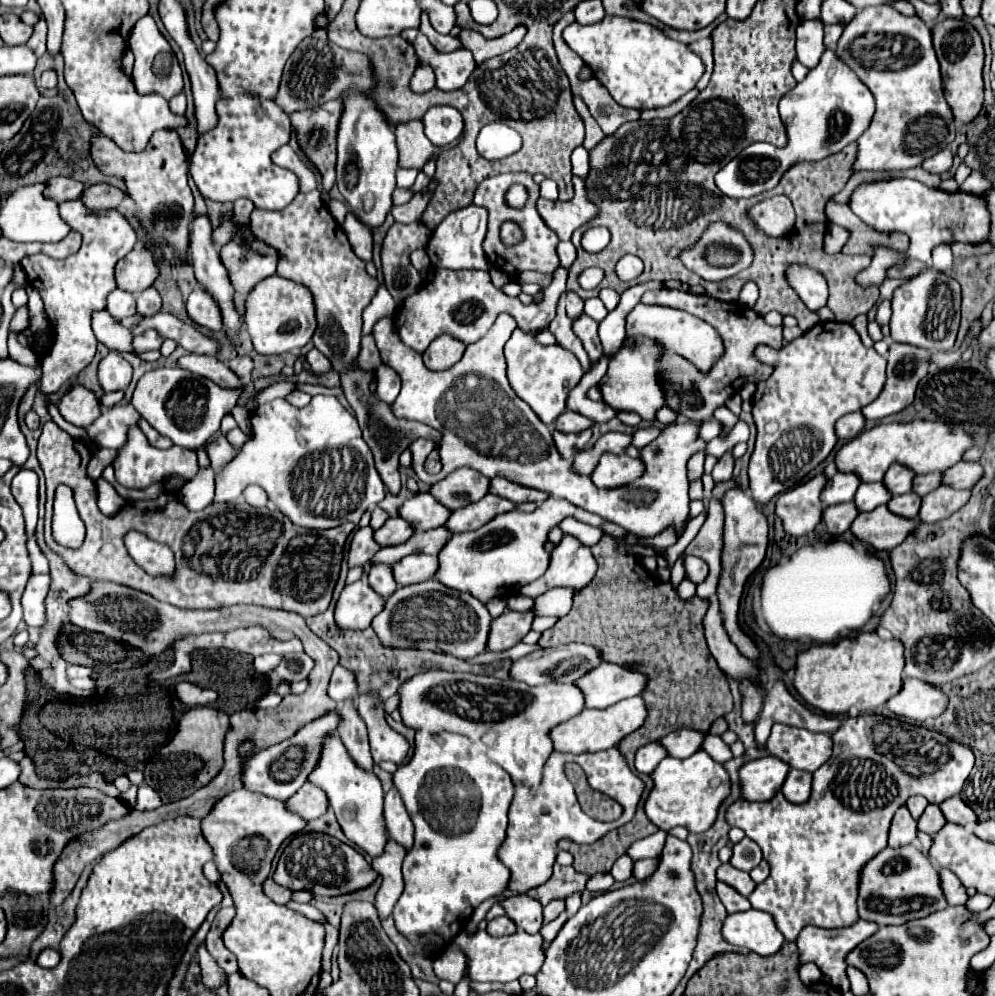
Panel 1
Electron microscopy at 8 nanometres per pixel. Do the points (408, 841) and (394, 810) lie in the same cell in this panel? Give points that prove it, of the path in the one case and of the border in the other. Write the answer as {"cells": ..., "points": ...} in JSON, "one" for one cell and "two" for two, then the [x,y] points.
{"cells":"one","points":[[403,840]]}

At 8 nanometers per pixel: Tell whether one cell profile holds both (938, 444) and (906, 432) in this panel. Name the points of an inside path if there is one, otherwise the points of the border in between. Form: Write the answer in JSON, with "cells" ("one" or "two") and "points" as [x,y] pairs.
{"cells":"one","points":[[922,435]]}

